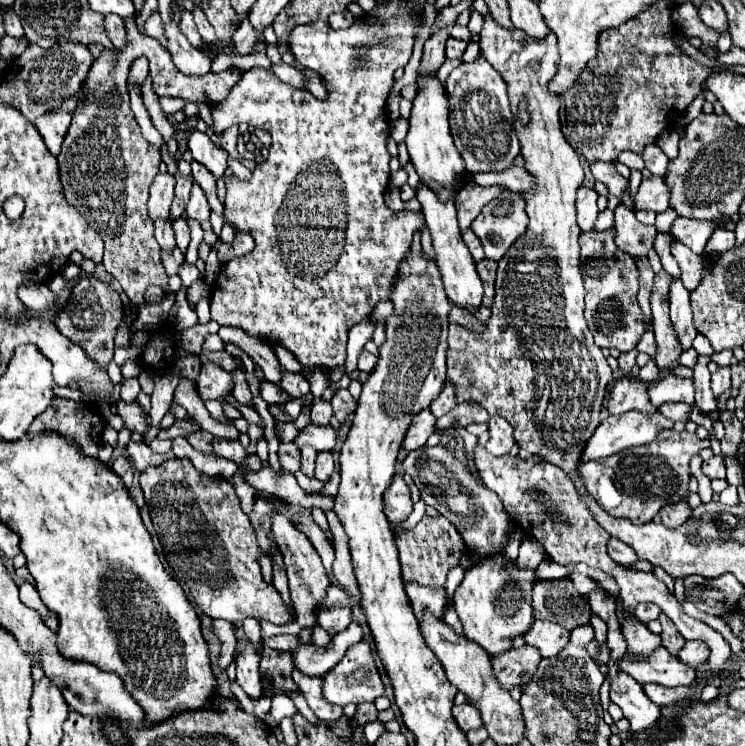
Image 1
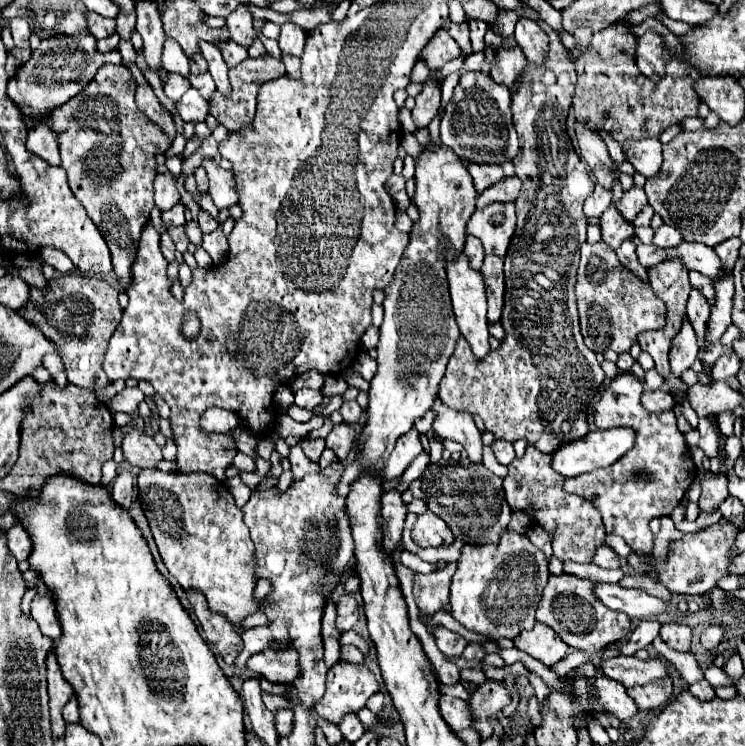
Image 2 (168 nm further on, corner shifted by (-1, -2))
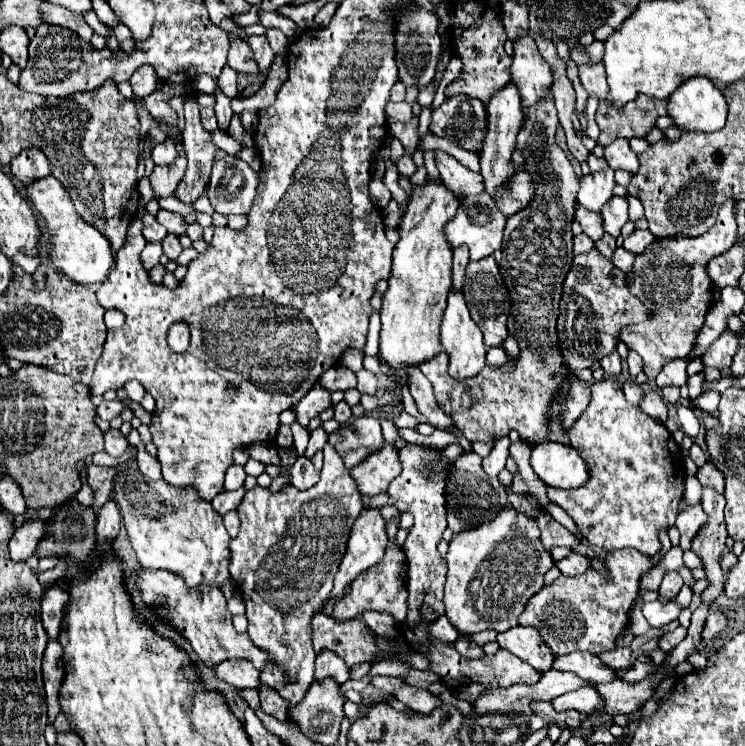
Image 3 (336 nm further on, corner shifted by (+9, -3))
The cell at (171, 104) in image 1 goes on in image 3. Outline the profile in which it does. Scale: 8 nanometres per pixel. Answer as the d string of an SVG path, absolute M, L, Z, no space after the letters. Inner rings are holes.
M202 108L202 126L208 130L208 132L214 132L218 126L216 126L216 114L214 114L214 108Z

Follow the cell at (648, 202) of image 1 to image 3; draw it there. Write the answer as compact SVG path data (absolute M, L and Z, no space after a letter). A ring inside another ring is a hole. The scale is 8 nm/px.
M612 196L604 208L600 210L602 214L602 228L610 236L620 236L620 228L628 222L628 204L626 198Z

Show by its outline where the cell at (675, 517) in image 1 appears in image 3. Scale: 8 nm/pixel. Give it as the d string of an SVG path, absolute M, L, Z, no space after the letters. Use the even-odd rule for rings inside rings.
M612 550L608 552L604 566L608 574L590 568L590 572L584 572L582 576L560 576L550 586L544 586L528 600L524 612L518 616L518 624L536 628L554 654L586 650L598 656L604 650L614 650L618 636L628 628L628 612L638 596L640 578L652 568L652 564L650 556L642 556L640 552Z

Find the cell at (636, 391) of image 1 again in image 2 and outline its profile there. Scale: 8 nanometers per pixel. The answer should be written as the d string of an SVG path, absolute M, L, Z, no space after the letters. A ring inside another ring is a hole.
M622 373L606 385L602 399L594 409L597 429L619 426L636 429L634 449L630 449L610 467L568 477L564 481L564 489L592 501L602 515L606 533L620 535L636 551L652 551L654 535L648 527L648 521L652 517L672 513L692 485L696 467L692 457L686 455L686 441L676 427L676 417L670 411L648 413L640 403L642 393L644 385L632 373Z

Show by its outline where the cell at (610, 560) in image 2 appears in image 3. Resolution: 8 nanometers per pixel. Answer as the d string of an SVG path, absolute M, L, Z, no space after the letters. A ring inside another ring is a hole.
M572 552L570 556L566 556L564 560L556 562L556 568L564 574L564 576L580 576L590 568L590 562L586 556Z

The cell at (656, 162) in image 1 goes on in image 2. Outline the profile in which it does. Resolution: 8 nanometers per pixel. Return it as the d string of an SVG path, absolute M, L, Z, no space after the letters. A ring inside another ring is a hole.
M642 139L632 141L628 147L622 147L628 155L628 161L634 165L638 173L644 177L654 177L662 167L662 143L658 139Z

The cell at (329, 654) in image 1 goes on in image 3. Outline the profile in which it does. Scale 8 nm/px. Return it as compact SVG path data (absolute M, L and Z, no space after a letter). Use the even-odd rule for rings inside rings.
M224 660L214 666L216 678L232 688L256 688L260 672L248 660Z

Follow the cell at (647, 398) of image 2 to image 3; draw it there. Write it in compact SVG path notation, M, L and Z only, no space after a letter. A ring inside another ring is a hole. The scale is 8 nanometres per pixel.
M626 380L626 382L622 384L622 390L624 390L626 400L628 400L630 404L634 404L634 406L638 406L638 404L640 404L640 400L642 400L642 396L644 396L644 390L642 390L636 382Z

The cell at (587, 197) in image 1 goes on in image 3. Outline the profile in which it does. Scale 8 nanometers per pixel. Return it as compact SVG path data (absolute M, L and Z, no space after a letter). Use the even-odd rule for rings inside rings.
M602 170L602 172L594 172L588 176L580 178L580 190L578 190L578 202L592 210L592 212L600 212L602 206L614 196L612 188L614 188L614 170Z

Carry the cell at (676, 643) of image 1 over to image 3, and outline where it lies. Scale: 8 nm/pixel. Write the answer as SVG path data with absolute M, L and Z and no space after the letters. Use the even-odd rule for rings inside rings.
M678 626L674 632L668 632L668 634L664 634L664 636L660 638L660 648L662 648L664 652L670 652L670 650L674 650L684 638L686 638L686 628Z

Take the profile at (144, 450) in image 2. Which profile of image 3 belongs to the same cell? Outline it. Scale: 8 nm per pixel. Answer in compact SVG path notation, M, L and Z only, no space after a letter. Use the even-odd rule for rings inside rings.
M110 428L110 430L104 432L104 450L110 456L114 456L114 458L118 458L118 456L124 454L124 450L126 450L126 438L122 436L120 430L112 430Z

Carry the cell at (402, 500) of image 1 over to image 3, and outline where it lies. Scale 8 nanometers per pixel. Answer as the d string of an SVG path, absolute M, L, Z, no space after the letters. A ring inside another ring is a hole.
M364 510L362 516L354 522L350 532L348 550L340 562L336 572L334 588L324 604L344 594L344 588L352 584L352 580L364 572L366 568L378 564L382 560L382 552L386 550L386 522L378 510Z

